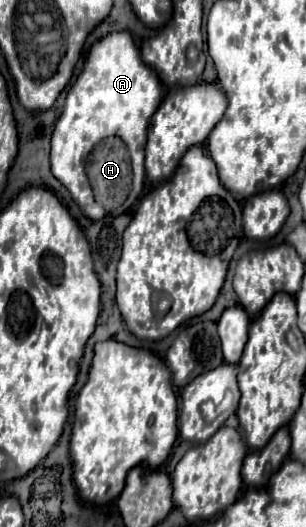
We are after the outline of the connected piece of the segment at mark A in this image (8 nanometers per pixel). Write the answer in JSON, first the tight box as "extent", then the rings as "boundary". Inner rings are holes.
{"extent":[51,31,163,221],"boundary":[[[129,31],[109,33],[101,41],[95,41],[89,49],[75,85],[67,93],[67,101],[63,113],[55,125],[51,139],[51,171],[53,175],[69,189],[81,211],[97,221],[105,217],[105,211],[99,203],[95,203],[91,195],[91,187],[87,185],[87,175],[83,173],[85,159],[95,143],[109,135],[119,135],[131,155],[133,165],[133,189],[129,195],[129,209],[139,199],[145,181],[145,143],[147,143],[147,127],[163,99],[163,85],[159,77],[155,77],[155,69],[143,65],[139,57],[139,49]]]}

